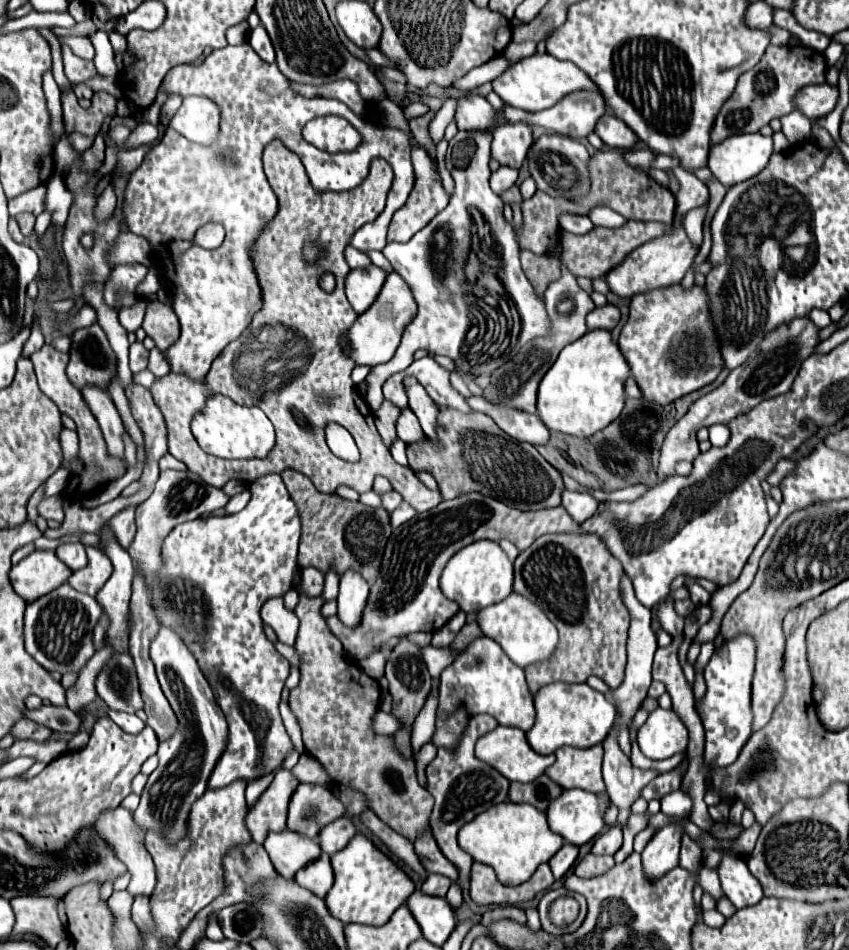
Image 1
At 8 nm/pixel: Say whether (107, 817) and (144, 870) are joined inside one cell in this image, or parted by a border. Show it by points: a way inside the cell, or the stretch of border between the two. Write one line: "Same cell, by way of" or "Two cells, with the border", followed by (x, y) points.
Same cell, by way of (113, 836)

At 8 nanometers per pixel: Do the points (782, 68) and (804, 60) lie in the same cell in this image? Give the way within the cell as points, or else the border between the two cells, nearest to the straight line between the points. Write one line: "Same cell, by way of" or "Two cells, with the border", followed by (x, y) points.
Same cell, by way of (800, 57)

